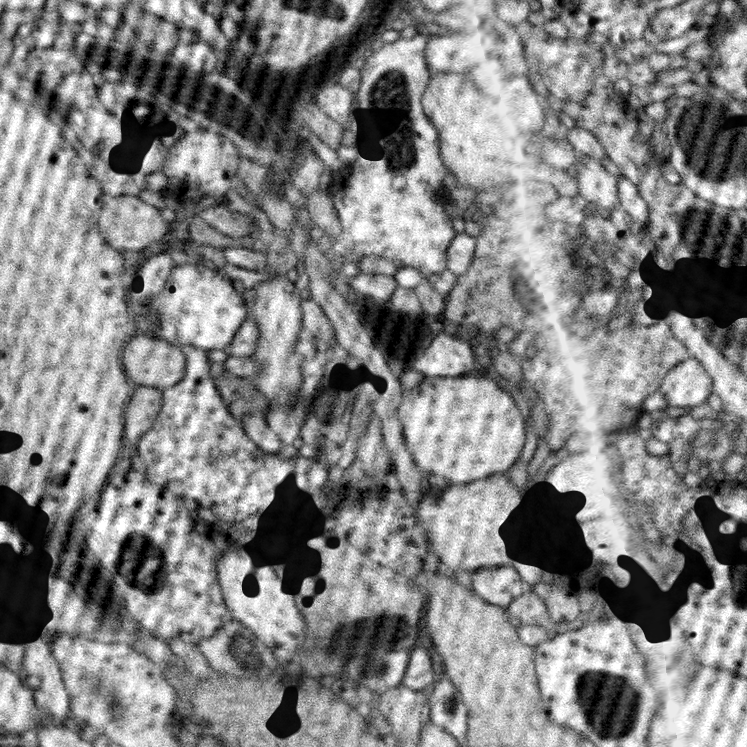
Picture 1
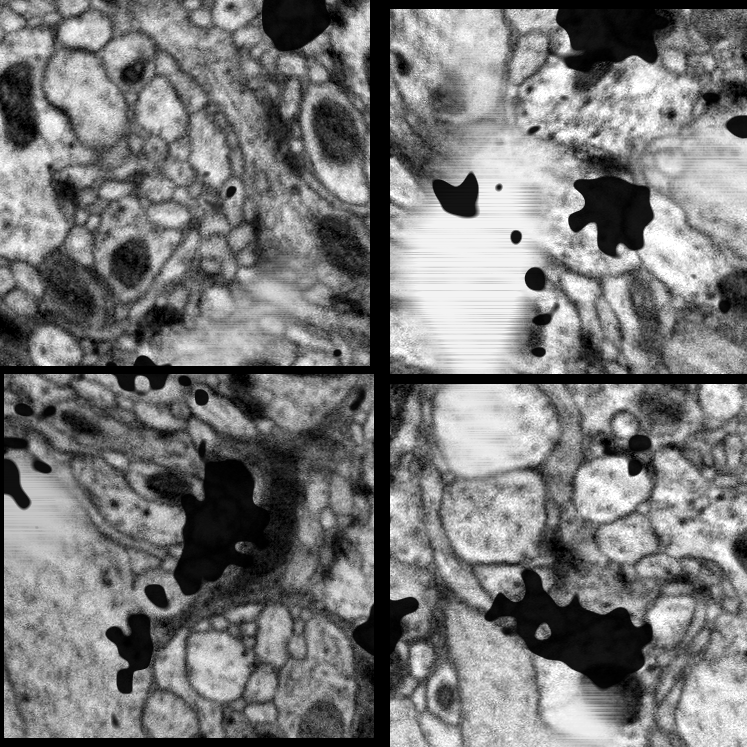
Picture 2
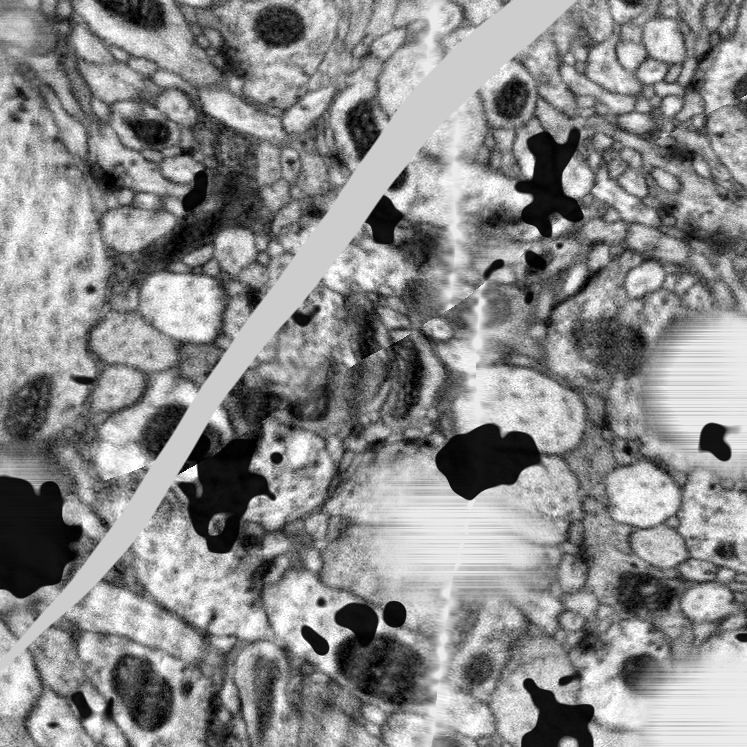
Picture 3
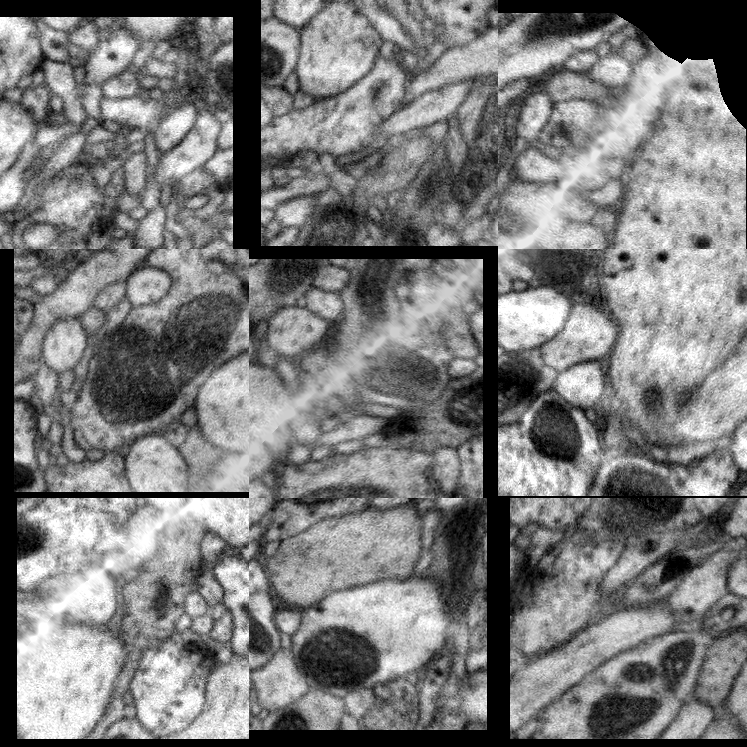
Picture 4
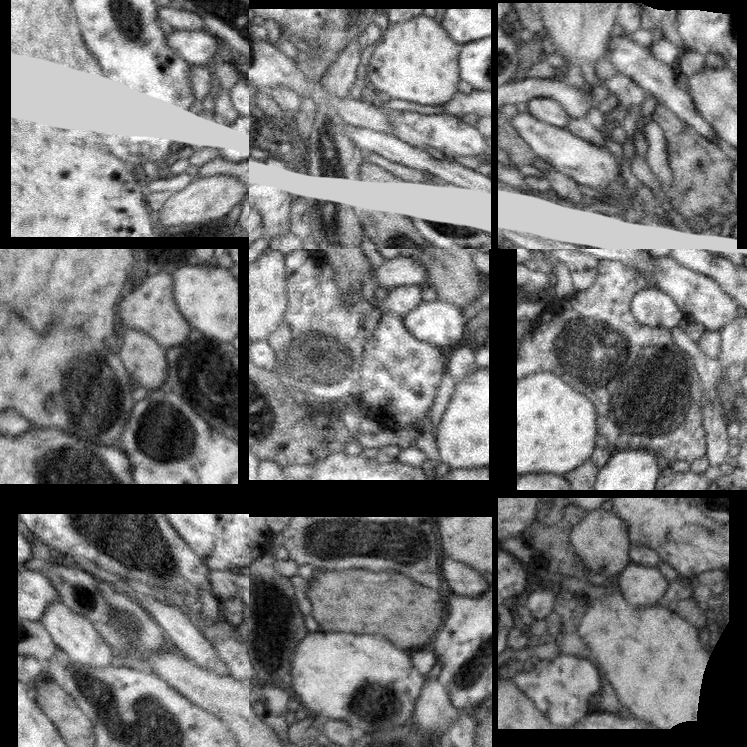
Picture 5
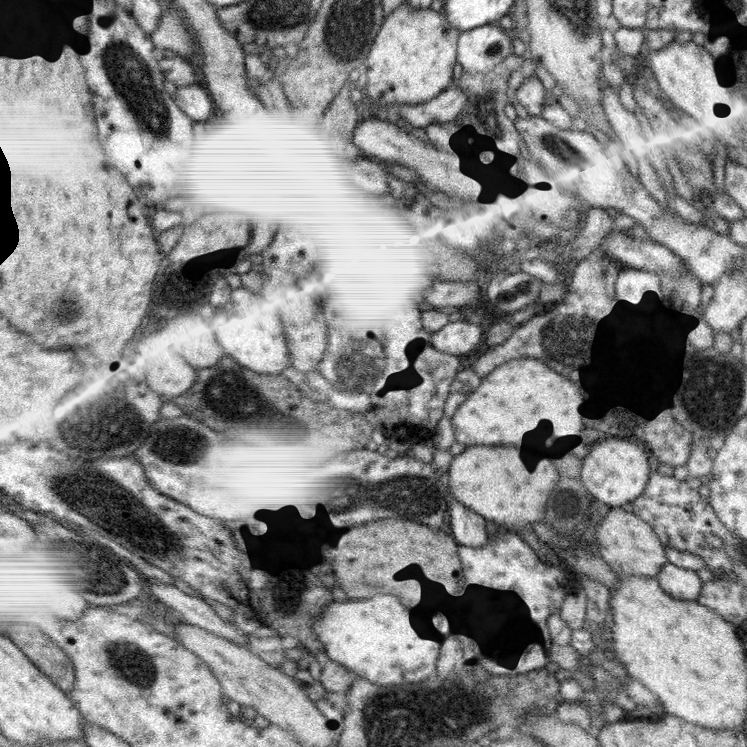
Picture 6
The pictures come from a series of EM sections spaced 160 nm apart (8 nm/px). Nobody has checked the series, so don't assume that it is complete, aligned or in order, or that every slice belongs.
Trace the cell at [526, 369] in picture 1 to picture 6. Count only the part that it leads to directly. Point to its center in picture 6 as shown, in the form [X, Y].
[588, 337]

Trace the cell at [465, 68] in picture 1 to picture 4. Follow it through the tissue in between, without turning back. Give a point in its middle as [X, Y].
[298, 8]

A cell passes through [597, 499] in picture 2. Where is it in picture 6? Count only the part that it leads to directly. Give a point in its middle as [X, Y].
[616, 473]

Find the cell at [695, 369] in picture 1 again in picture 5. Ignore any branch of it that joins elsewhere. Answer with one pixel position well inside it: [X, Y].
[738, 340]

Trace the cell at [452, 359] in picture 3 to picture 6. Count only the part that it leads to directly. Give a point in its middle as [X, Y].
[458, 338]

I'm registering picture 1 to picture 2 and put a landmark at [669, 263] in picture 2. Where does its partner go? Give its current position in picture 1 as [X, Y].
[280, 637]

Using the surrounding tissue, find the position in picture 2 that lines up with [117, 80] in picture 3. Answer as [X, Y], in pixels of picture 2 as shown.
[146, 441]

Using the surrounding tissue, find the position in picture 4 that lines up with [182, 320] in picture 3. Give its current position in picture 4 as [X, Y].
[541, 331]

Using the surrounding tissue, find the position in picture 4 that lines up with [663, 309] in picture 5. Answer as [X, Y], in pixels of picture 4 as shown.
[135, 287]

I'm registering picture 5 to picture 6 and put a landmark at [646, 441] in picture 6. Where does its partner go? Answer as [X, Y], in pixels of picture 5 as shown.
[665, 445]

